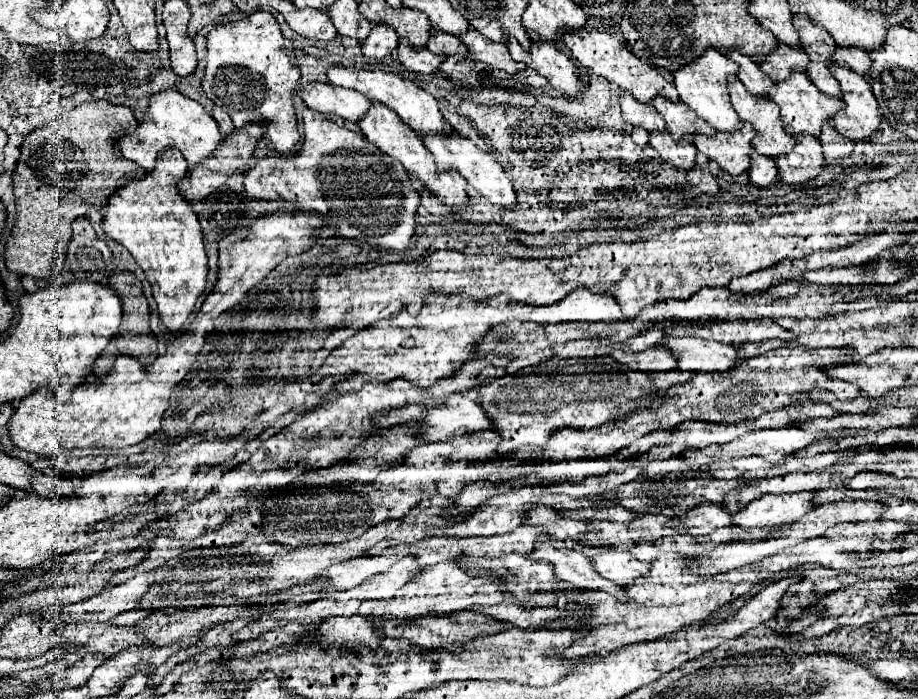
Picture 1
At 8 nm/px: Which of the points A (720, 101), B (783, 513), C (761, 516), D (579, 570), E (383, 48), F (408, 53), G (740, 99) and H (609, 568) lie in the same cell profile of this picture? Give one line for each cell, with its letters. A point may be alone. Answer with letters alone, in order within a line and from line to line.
A
B C
D
E
F
G
H

